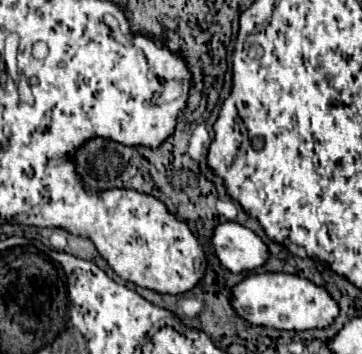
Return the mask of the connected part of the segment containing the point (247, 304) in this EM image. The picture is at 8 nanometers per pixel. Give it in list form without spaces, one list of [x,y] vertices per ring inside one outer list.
[[[258,273],[244,277],[232,287],[230,305],[238,317],[246,319],[250,325],[264,325],[274,329],[306,331],[326,327],[338,317],[338,305],[324,287],[316,287],[308,279],[286,273]]]

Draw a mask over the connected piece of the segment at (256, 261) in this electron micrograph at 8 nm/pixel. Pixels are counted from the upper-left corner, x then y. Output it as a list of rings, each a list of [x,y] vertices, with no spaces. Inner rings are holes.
[[[234,221],[216,225],[212,245],[220,263],[232,273],[256,269],[268,259],[268,249],[262,239]]]

